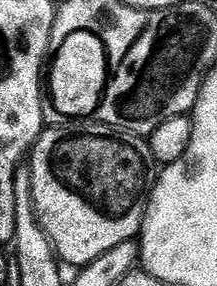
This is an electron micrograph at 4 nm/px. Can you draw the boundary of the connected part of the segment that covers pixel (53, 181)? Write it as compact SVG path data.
M89 125L89 130L80 130L84 128L60 128L64 130L45 129L40 135L36 145L30 151L30 177L32 180L32 203L36 209L36 215L40 221L40 226L46 232L46 236L52 242L52 249L56 251L57 259L61 263L83 268L89 266L98 256L110 252L110 248L118 248L118 244L133 241L144 229L144 218L148 214L148 204L152 197L152 187L154 185L154 170L152 174L152 164L154 157L149 143L144 140L137 140L133 135L122 134L118 130L111 130L108 126Z

